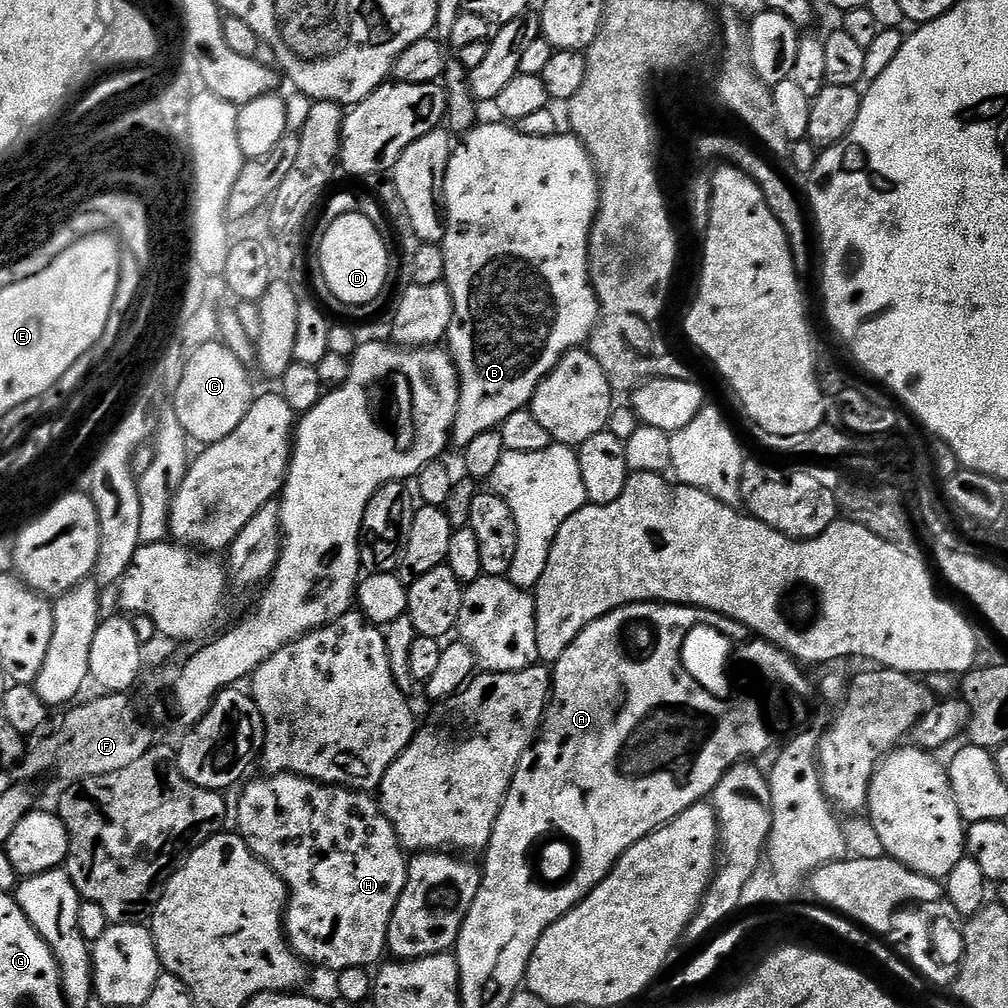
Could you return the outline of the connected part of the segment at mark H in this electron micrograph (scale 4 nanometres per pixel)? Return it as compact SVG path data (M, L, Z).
M291 772L268 774L263 778L265 780L254 781L238 796L241 822L238 835L288 887L284 935L292 951L305 965L317 964L320 968L329 968L332 974L347 968L371 969L372 964L379 965L386 956L390 918L408 877L409 857L396 837L394 826L367 792L338 788L335 784L317 784L315 780L294 776Z

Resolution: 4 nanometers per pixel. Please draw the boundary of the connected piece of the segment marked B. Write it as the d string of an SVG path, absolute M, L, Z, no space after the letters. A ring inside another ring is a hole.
M495 122L496 124L477 123L475 128L471 128L469 132L463 133L459 137L458 143L452 149L452 157L448 163L446 170L446 178L444 179L444 206L446 209L446 227L444 229L444 238L442 247L444 257L446 258L446 270L444 271L443 283L448 285L450 290L450 298L452 299L452 321L448 327L446 337L446 347L452 354L452 361L456 363L456 369L460 375L460 401L458 402L458 414L454 418L454 426L452 427L453 445L457 444L457 449L462 450L470 442L474 442L474 438L483 432L491 432L499 429L500 423L506 418L510 418L510 414L514 414L518 410L528 408L532 402L532 396L536 392L536 388L547 378L554 370L554 366L560 361L567 352L572 351L589 343L592 332L596 329L596 324L600 321L600 303L596 297L596 291L592 289L592 279L588 273L588 231L592 229L592 223L596 220L596 212L600 209L600 182L596 178L596 168L592 164L590 154L584 149L584 143L574 134L557 134L554 136L531 136L530 134L522 134L511 123Z

